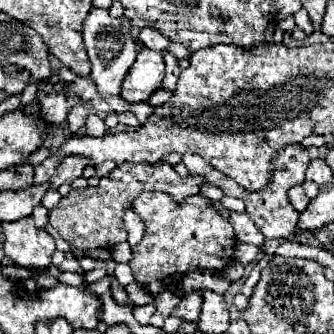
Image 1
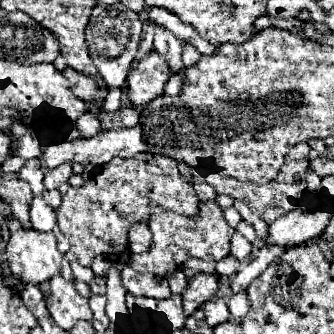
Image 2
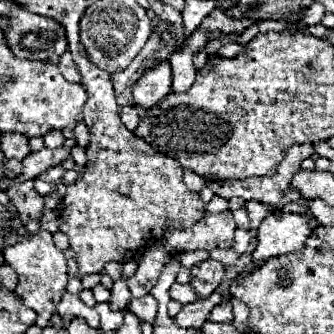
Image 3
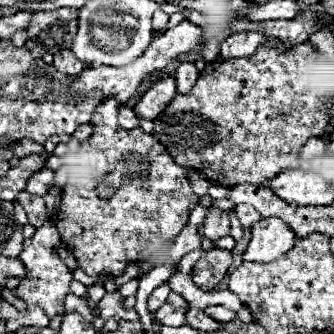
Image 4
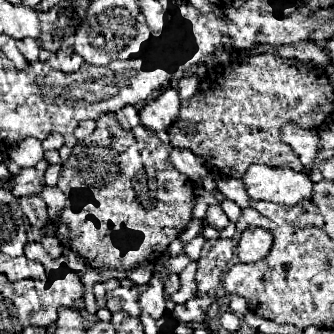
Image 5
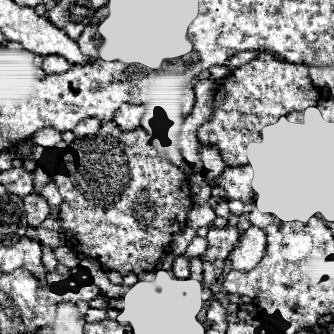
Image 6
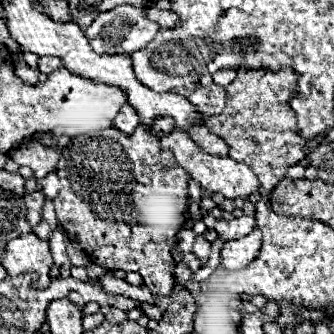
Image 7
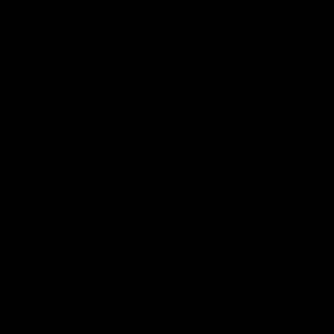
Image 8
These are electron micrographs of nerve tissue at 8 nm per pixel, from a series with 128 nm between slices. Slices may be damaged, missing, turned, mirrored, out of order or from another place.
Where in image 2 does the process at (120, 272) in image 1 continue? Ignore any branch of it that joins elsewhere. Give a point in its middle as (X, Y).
(140, 284)

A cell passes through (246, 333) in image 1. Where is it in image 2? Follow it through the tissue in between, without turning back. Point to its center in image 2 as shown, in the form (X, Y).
(229, 330)

